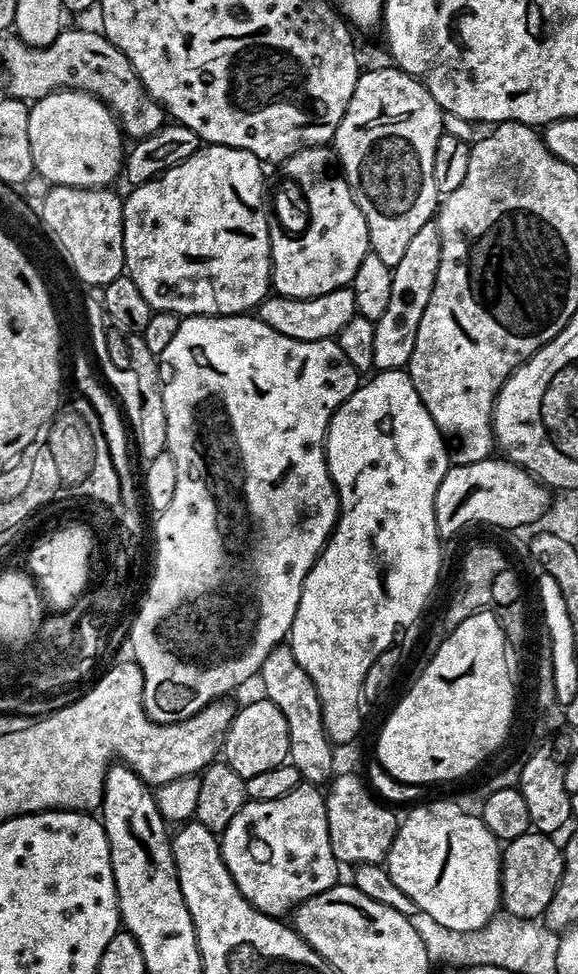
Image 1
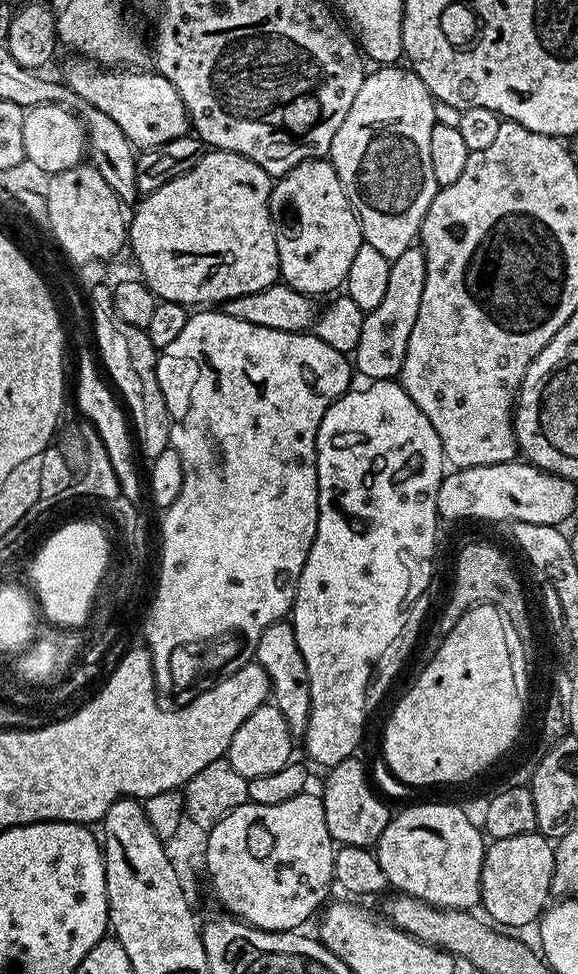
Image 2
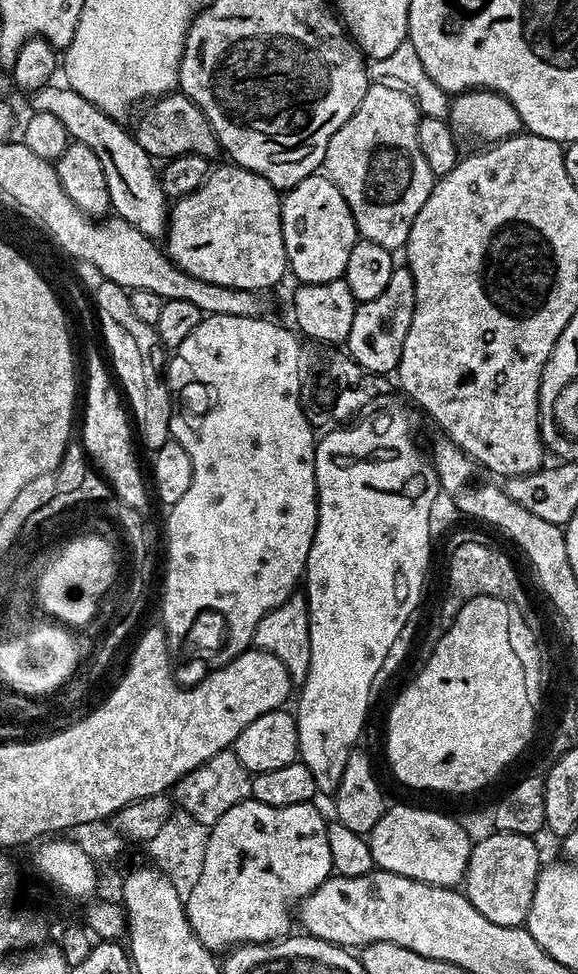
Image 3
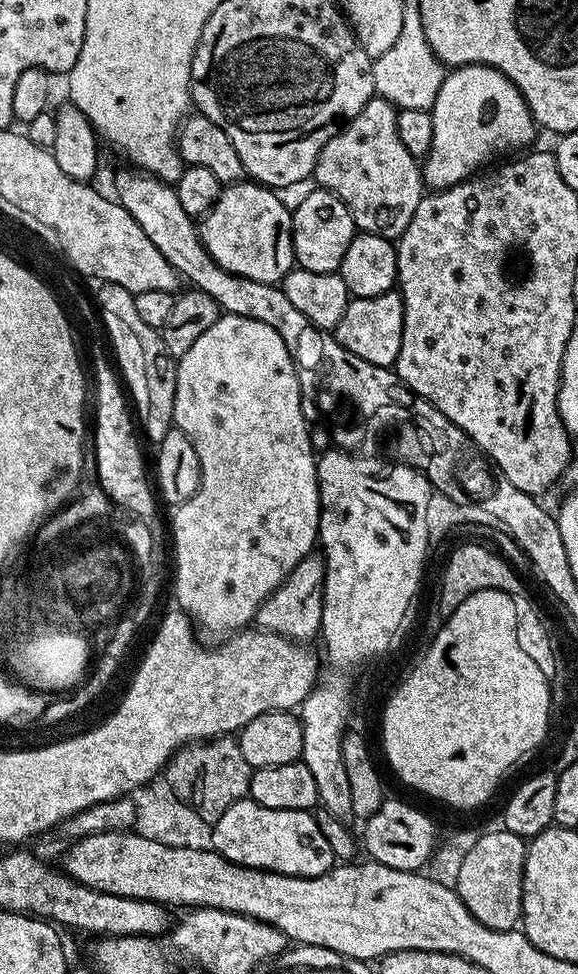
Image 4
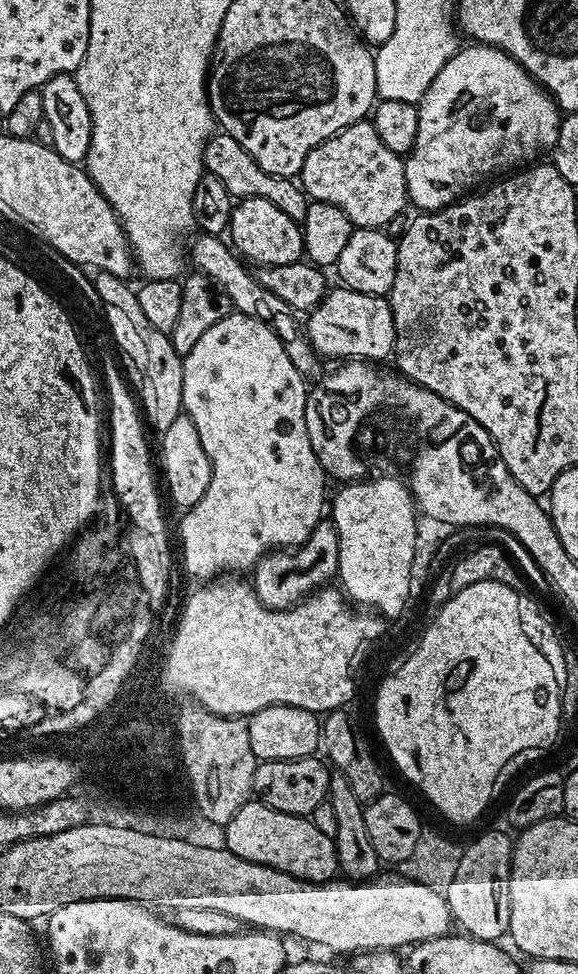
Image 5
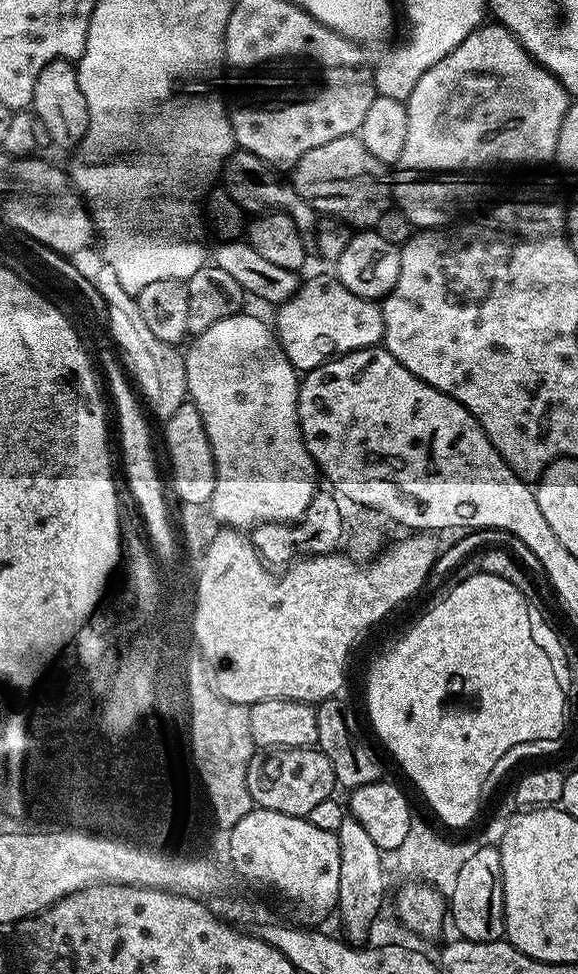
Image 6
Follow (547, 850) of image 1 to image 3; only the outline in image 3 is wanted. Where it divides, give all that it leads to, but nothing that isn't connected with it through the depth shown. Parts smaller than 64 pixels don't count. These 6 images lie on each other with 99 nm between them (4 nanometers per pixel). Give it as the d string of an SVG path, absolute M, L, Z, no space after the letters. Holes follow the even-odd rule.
M494 831L488 838L473 843L462 891L482 918L490 918L490 922L498 922L498 926L511 928L519 928L527 921L534 886L542 867L536 842L531 836Z

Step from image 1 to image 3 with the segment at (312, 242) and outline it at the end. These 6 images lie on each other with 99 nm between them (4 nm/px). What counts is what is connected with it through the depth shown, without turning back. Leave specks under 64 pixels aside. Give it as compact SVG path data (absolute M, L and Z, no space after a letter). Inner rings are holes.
M323 174L307 176L302 182L287 189L280 201L280 217L282 218L282 242L286 242L286 258L288 272L297 276L300 284L321 284L341 279L346 270L346 262L350 262L350 250L354 250L358 239L356 223L350 214L350 206L346 198L334 186L334 182Z

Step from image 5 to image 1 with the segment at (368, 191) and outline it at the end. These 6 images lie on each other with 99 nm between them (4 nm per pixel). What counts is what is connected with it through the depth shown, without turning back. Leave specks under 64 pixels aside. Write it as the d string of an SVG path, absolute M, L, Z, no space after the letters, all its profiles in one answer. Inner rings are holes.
M395 66L388 68L372 68L361 71L358 82L354 86L354 94L350 94L350 102L346 106L346 114L342 114L342 122L338 122L338 130L334 134L331 147L334 149L335 159L338 161L339 171L342 173L344 180L350 186L354 202L358 202L358 210L368 223L368 247L371 255L382 258L386 266L396 268L398 262L402 259L402 254L406 254L406 245L422 226L426 226L435 217L438 211L438 193L434 186L434 150L438 150L438 138L445 135L444 131L444 112L438 106L438 102L426 90L426 86L420 80L415 80L410 74L406 74L402 69Z

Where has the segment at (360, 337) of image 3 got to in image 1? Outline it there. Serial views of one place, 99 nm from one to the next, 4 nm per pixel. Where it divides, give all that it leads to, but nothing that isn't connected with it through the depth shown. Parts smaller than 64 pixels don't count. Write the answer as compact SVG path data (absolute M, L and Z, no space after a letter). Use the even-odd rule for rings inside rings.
M430 222L410 238L406 254L402 254L398 266L392 269L390 303L382 318L374 323L374 362L372 368L385 372L395 368L407 369L410 354L414 354L414 338L418 338L418 322L422 322L422 310L430 302L430 290L434 290L434 278L438 274L440 235L435 222Z

